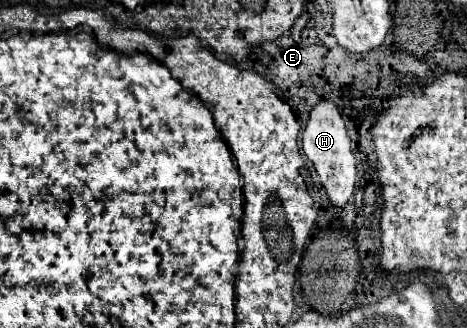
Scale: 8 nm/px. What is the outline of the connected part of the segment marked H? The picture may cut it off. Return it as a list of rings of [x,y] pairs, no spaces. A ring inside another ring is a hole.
[[[319,102],[309,110],[309,120],[301,134],[301,148],[305,156],[313,162],[329,202],[335,208],[345,208],[347,200],[353,196],[357,188],[357,170],[355,170],[355,156],[351,152],[351,140],[347,136],[345,122],[335,104]]]

